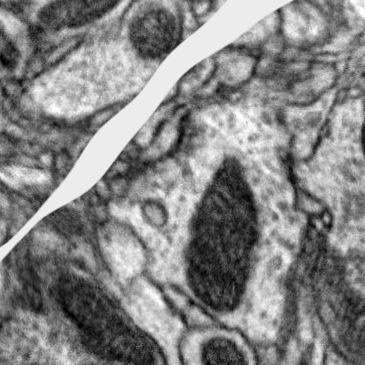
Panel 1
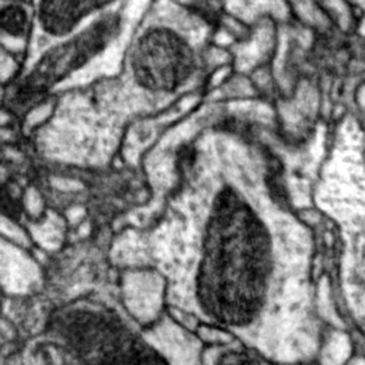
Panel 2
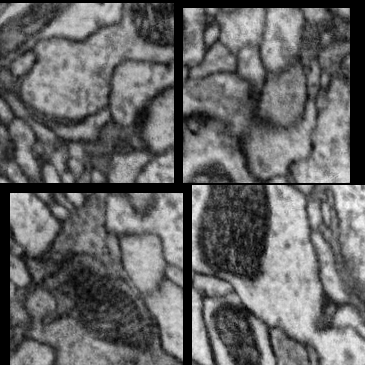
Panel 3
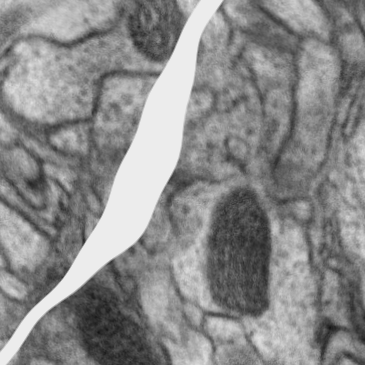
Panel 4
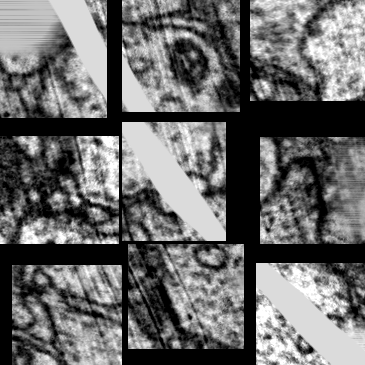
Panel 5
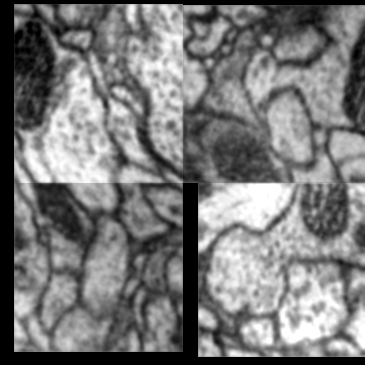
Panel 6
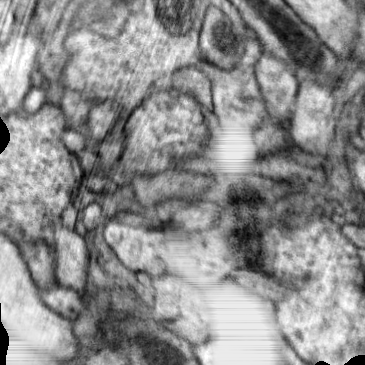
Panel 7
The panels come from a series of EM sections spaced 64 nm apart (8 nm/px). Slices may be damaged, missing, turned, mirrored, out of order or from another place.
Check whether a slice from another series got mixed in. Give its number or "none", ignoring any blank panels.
5

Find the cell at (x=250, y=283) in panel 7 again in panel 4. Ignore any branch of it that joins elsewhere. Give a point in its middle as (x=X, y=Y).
(x=220, y=329)

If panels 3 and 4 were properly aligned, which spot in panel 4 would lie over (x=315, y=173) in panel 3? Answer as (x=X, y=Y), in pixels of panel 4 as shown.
(x=343, y=196)

